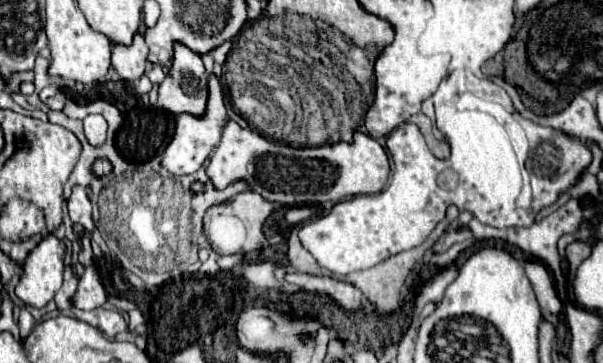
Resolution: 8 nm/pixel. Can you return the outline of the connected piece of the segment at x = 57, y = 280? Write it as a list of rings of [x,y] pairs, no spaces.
[[[48,234],[28,252],[22,264],[22,276],[16,286],[16,296],[34,308],[46,306],[62,286],[66,246],[54,234]]]

